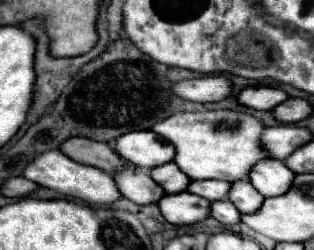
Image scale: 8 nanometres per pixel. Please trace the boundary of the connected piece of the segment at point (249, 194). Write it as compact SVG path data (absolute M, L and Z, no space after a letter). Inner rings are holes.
M246 180L234 182L228 198L242 214L258 212L258 208L262 208L262 200L264 200L262 194L258 194L256 188L250 182L246 182Z

